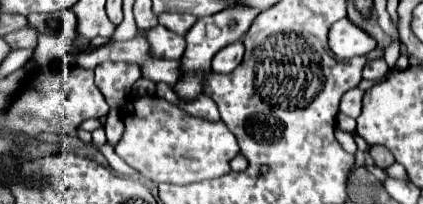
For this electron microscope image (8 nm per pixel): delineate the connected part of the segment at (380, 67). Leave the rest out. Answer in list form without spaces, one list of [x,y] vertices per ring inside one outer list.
[[[376,59],[376,61],[366,63],[366,67],[364,67],[364,71],[362,71],[362,77],[374,81],[374,79],[382,79],[382,77],[386,75],[386,71],[388,71],[386,61],[384,61],[384,59]]]

